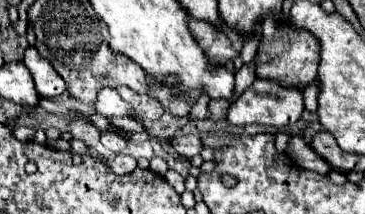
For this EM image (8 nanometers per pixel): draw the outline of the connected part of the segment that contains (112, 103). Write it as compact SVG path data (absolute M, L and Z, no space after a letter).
M102 88L96 100L96 112L102 116L132 116L134 110L112 88Z

